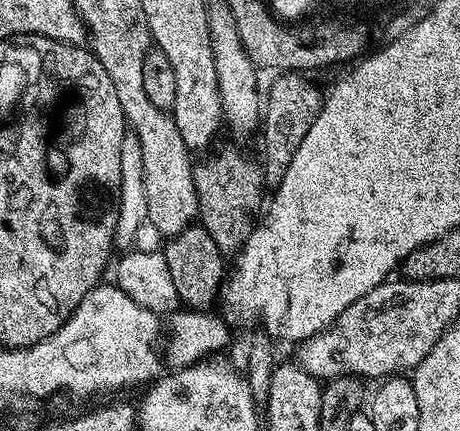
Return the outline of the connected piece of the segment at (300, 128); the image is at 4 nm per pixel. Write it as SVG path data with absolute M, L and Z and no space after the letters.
M283 72L271 87L265 90L265 109L262 111L261 133L263 132L263 158L261 165L263 181L274 188L281 184L289 164L293 164L293 156L297 156L297 148L301 148L301 140L313 128L313 120L317 120L319 110L323 107L324 95L310 82L310 77L299 72Z

